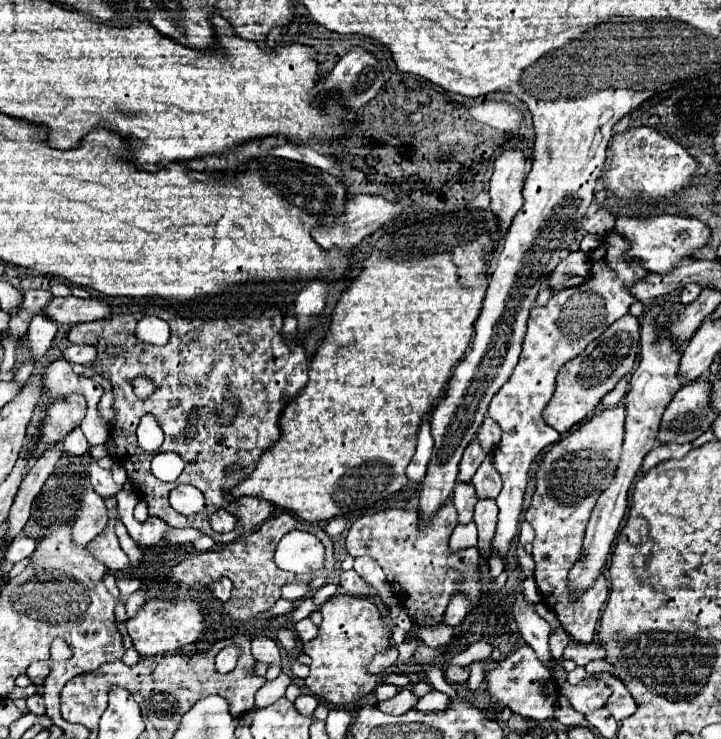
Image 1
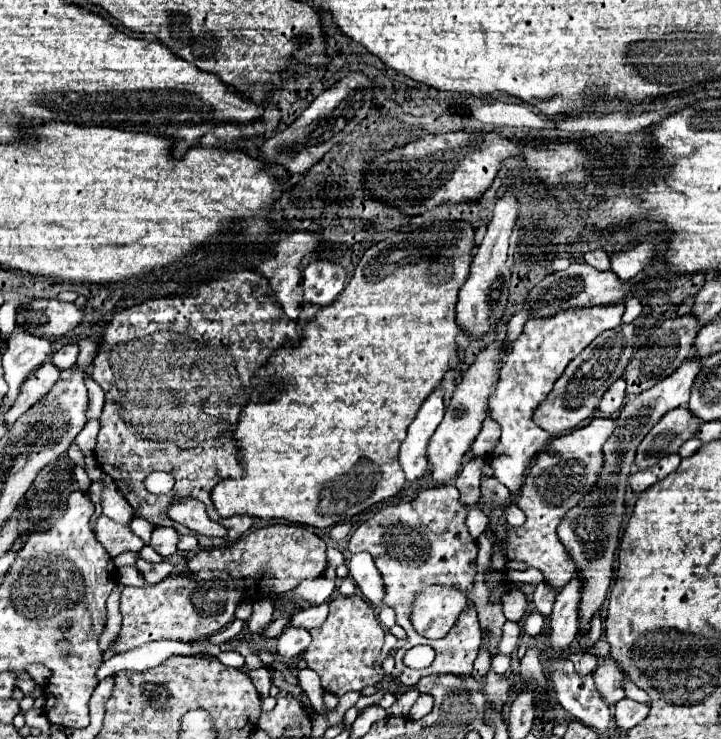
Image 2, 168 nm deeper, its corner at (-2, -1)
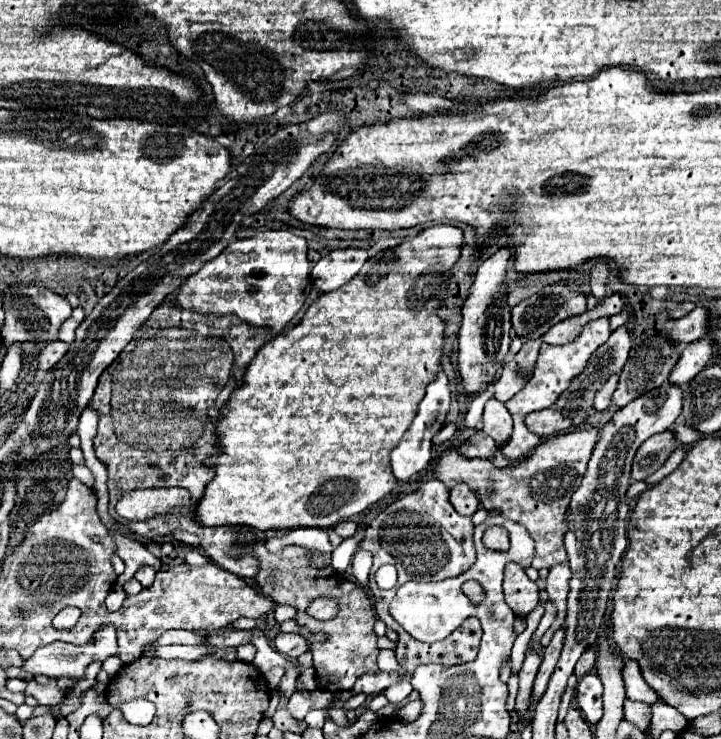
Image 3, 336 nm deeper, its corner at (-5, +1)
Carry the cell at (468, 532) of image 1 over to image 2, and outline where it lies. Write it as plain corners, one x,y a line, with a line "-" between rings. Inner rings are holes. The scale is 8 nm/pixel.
470,508
466,524
468,524
468,530
470,530
472,538
478,538
488,526
488,516
484,512
480,512
478,508

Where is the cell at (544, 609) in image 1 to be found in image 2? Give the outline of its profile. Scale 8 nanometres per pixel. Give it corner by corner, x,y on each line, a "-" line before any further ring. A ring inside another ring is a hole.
584,650
584,652
570,653
567,658
574,662
576,674
588,676
588,674
592,674
592,672
596,670
596,666
598,666
598,658
596,658
594,654
586,652
586,650

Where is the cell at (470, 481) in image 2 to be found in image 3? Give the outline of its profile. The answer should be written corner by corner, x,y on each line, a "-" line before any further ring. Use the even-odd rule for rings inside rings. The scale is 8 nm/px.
459,482
453,490
451,490
451,504
455,506
455,510
463,516
471,516
477,508
479,508
479,498
475,496
475,492
471,492
471,488
467,488
467,484

